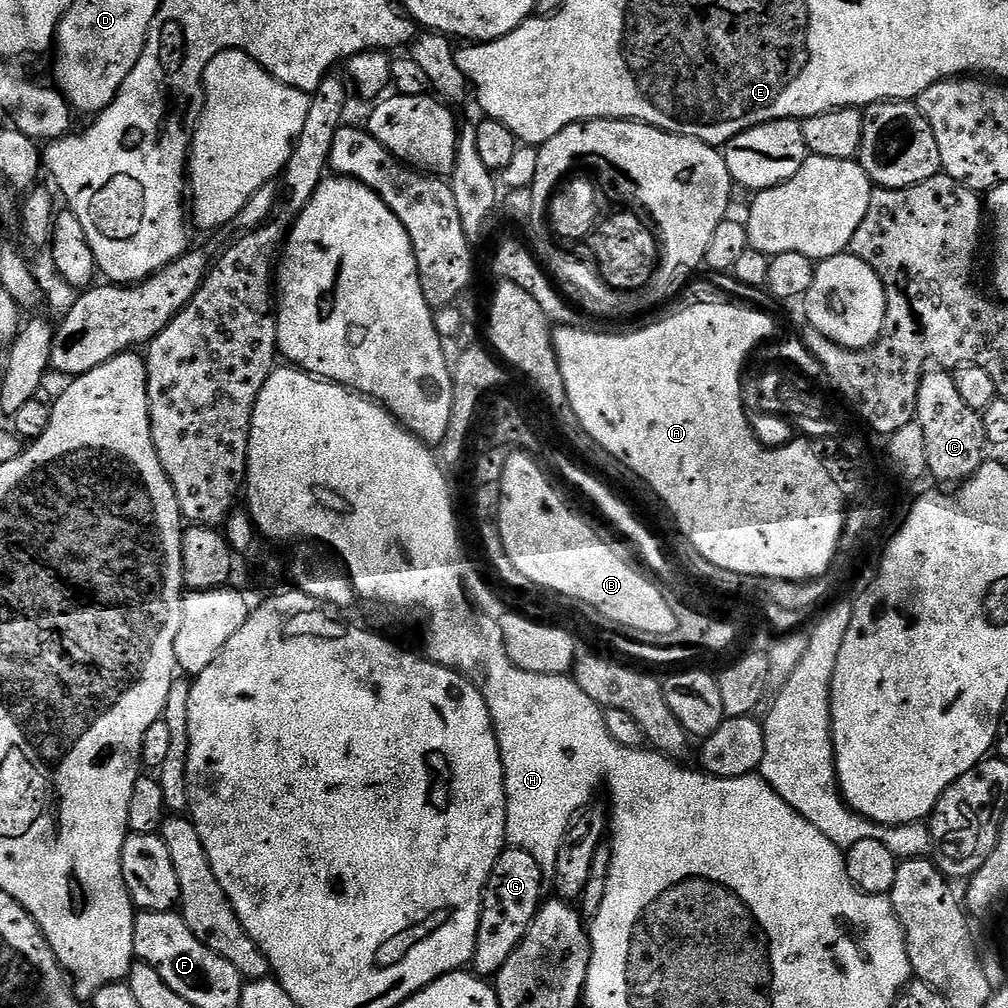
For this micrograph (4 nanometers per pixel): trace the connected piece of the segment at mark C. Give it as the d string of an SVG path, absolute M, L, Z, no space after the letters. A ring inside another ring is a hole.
M928 370L921 375L915 420L922 426L922 435L926 438L926 462L931 479L945 480L946 483L952 484L951 486L956 486L980 469L986 459L984 448L989 447L984 429L984 418L981 413L970 410L966 402L962 402L962 397L958 394L958 386L954 386L951 371Z

